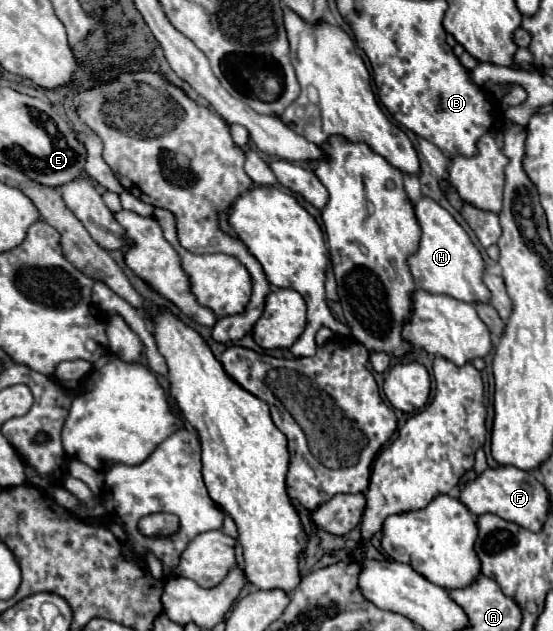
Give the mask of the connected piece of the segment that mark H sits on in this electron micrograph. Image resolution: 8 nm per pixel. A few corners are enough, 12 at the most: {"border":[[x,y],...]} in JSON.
{"border":[[435,200],[413,210],[415,286],[469,304],[489,302],[483,258]]}

